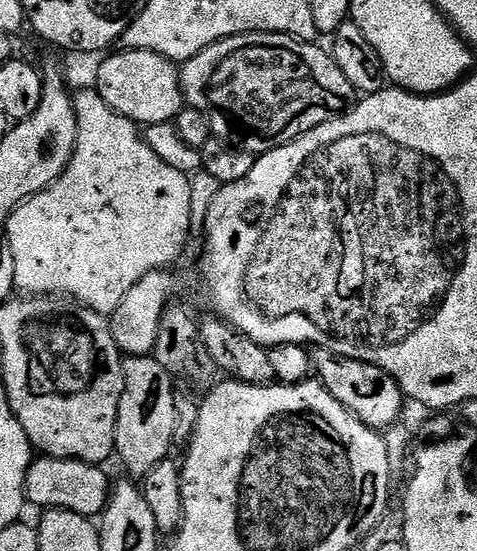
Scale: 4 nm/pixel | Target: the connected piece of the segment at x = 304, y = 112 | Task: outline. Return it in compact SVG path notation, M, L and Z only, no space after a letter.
M242 33L236 37L226 37L224 41L211 45L205 51L198 53L193 59L182 62L183 100L190 108L201 111L205 115L205 119L211 128L212 138L226 141L243 149L246 153L262 155L282 145L288 145L290 141L297 140L302 133L313 131L313 127L331 120L332 117L346 113L348 109L352 108L357 97L357 90L351 86L349 79L345 79L345 71L341 71L341 67L337 67L334 57L326 48L318 49L317 46L318 44L310 41L298 41L296 37L286 37L284 33Z

